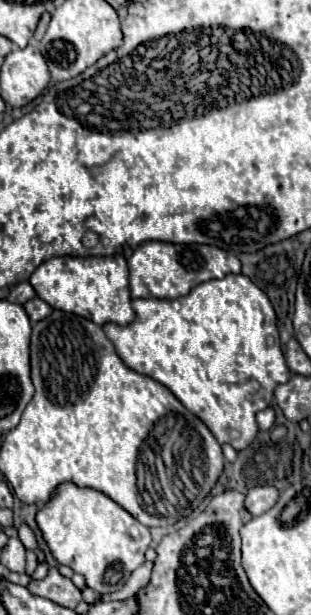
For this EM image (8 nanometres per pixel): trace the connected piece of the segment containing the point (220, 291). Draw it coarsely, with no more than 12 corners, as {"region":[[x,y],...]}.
{"region":[[246,275],[134,299],[104,325],[220,445],[246,449],[290,379]]}

